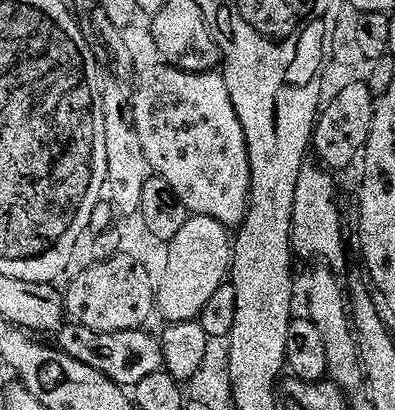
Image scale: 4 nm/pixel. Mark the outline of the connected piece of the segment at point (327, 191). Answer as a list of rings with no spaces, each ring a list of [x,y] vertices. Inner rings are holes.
[[[307,162],[299,170],[293,207],[293,250],[300,259],[302,256],[305,260],[317,260],[313,262],[324,262],[337,269],[345,264],[345,236],[341,233],[341,208],[337,205],[333,176],[332,171],[317,162]]]

